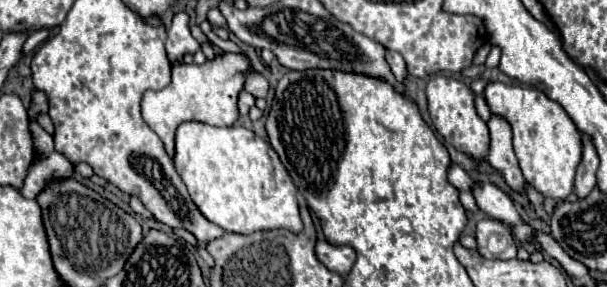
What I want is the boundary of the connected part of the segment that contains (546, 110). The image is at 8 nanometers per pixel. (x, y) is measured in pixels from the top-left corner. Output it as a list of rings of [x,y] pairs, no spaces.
[[[489,82],[485,88],[485,100],[493,114],[501,114],[513,128],[513,148],[519,158],[519,166],[525,182],[529,182],[543,196],[565,200],[573,192],[575,168],[581,160],[581,132],[573,120],[565,114],[563,106],[539,88],[513,86],[503,82]]]

